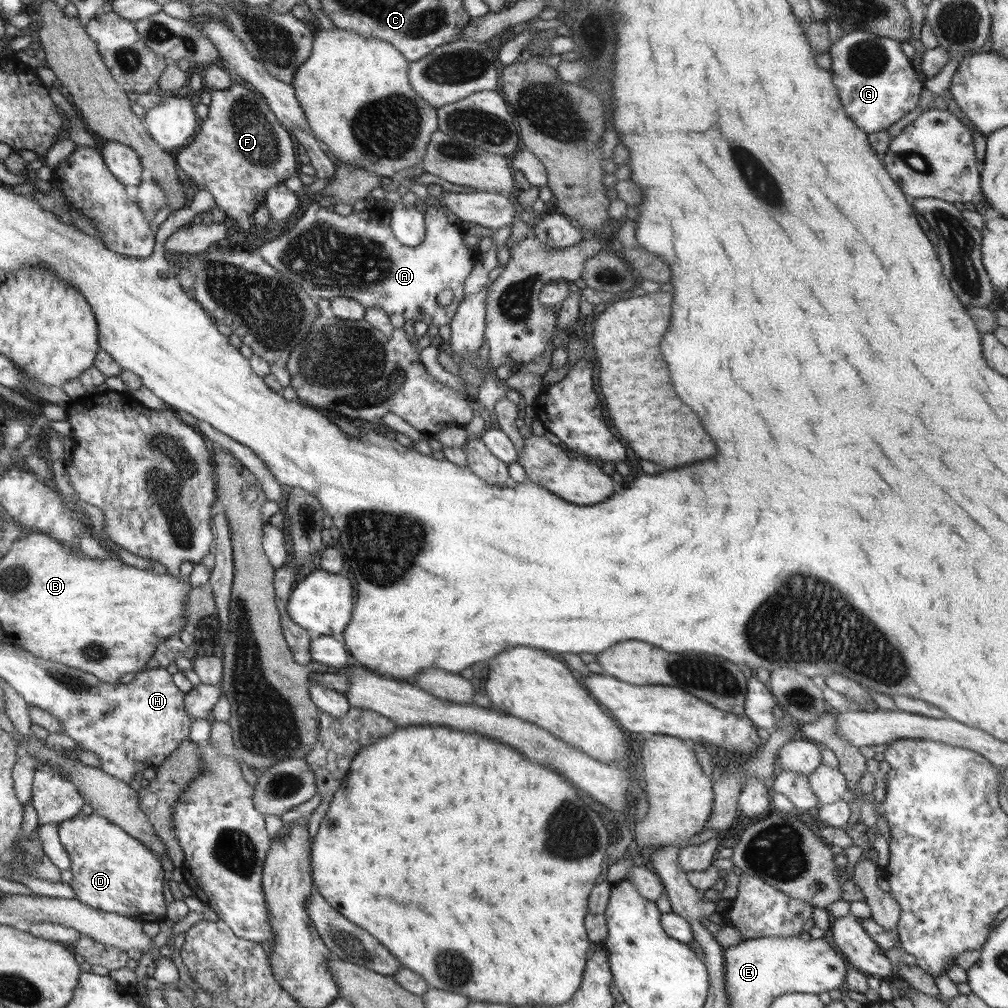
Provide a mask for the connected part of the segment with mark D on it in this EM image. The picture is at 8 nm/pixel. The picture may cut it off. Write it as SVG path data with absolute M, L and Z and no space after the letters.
M92 813L90 815L78 814L74 818L59 823L60 842L68 850L72 872L71 885L75 888L76 899L92 908L104 912L118 913L122 916L135 918L145 922L160 922L166 914L166 902L162 896L164 888L164 872L158 857L117 824L112 824L106 817Z

